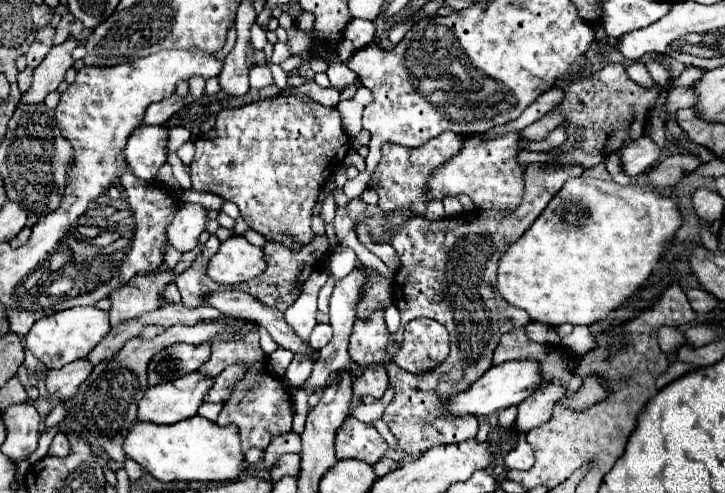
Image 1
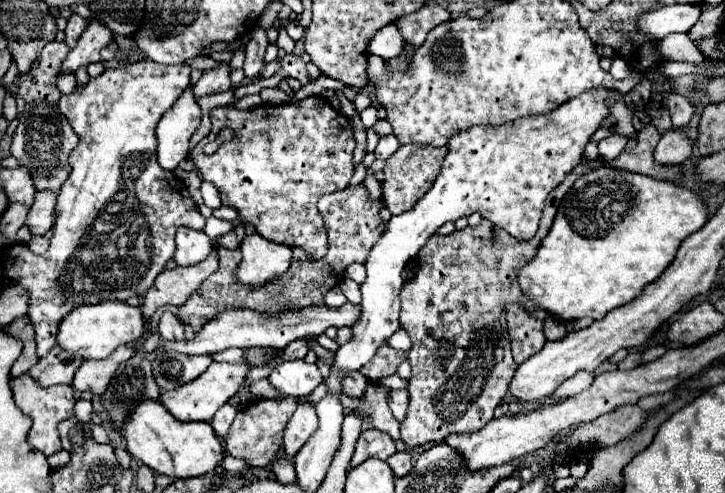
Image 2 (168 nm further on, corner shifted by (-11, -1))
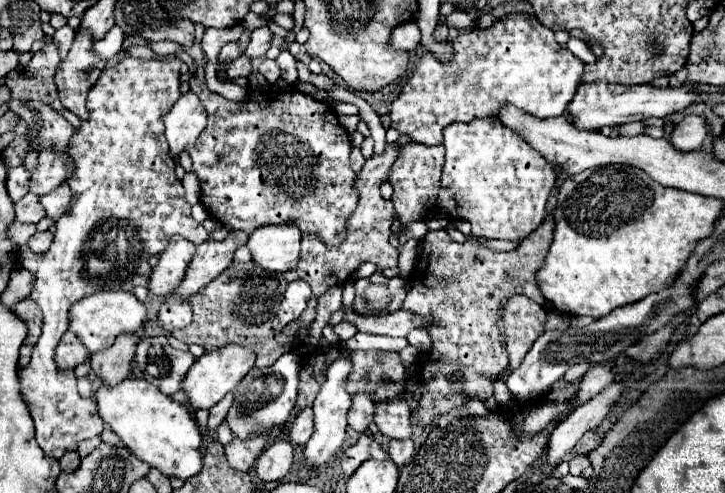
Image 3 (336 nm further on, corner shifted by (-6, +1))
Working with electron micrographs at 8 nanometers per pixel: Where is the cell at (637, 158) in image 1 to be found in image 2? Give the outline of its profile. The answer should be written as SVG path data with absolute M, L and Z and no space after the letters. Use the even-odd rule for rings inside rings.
M683 131L665 133L653 151L653 159L659 165L679 165L689 155L691 155L691 141Z

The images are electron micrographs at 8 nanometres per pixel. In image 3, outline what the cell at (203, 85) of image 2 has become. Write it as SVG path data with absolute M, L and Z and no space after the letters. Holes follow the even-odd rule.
M226 43L226 45L222 47L218 59L226 65L228 61L234 61L234 59L238 59L238 57L242 57L242 55L244 55L244 49L240 49L238 43Z

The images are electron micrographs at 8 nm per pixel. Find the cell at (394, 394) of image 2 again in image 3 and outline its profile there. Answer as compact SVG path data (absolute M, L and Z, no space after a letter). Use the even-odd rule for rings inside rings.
M392 401L376 405L374 423L378 425L380 433L392 439L410 439L412 437L412 423L410 423L410 407L408 401Z

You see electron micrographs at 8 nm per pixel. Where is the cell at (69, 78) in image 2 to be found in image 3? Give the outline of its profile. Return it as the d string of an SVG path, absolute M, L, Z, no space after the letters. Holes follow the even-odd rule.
M64 25L64 27L56 29L56 33L54 33L52 39L54 39L54 43L58 45L60 57L64 59L64 57L68 55L68 51L70 51L72 41L74 41L74 29L68 27L68 25Z

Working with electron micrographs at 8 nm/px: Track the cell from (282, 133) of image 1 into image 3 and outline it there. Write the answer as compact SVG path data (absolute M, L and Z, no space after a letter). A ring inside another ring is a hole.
M206 61L196 63L196 71L188 83L190 91L200 97L208 111L208 125L186 151L192 157L192 171L200 181L200 203L210 217L248 235L262 225L296 223L302 233L320 237L326 247L342 245L346 239L346 223L358 203L358 191L354 189L356 173L350 169L350 137L338 123L334 109L294 87L270 91L270 105L254 101L249 92L244 101L228 101L204 85L204 67Z

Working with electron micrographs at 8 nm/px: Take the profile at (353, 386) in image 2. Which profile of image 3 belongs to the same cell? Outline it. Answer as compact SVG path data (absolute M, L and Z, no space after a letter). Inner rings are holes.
M362 393L354 395L354 403L352 403L350 413L348 413L350 427L358 433L368 431L368 425L372 423L372 415L374 415L374 403L370 401L370 397L366 397Z

